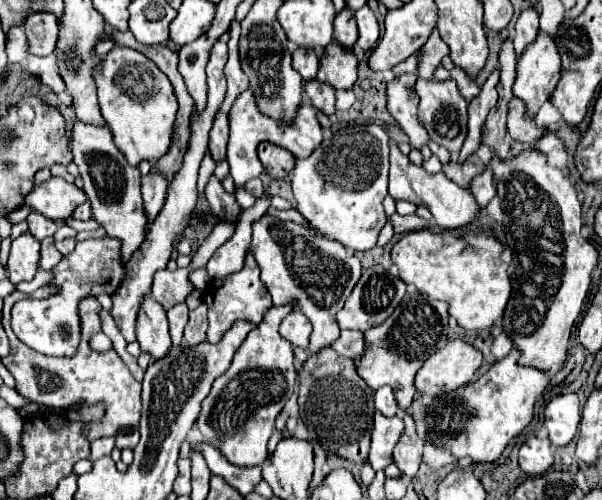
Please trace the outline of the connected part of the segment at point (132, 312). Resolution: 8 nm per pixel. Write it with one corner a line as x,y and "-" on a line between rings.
218,41
210,53
210,61
206,67
206,75
208,75
208,101
206,107
202,111
194,109
194,115
190,115
190,147
186,147
186,155
182,159
182,167
178,169
178,175
174,175
174,179
168,185
166,191
166,201
162,211
156,215
154,223
150,225
150,231
146,235
146,239
142,241
140,249
130,257
126,269
128,275
122,283
122,287
112,295
112,317
116,321
116,325
120,327
124,339
136,341
134,339
134,327
136,327
136,319
138,319
138,311
142,305
142,299
150,293
152,287
152,279
154,273
160,269
166,269
166,263
170,261
170,255
174,251
176,239
180,239
190,223
190,217
196,209
196,201
198,201
198,193
196,193
196,179
198,179
198,169
200,163
208,151
208,141
210,141
210,127
214,123
214,115
218,113
218,107
222,105
222,99
226,95
226,77
224,77
224,65
226,65
226,43

